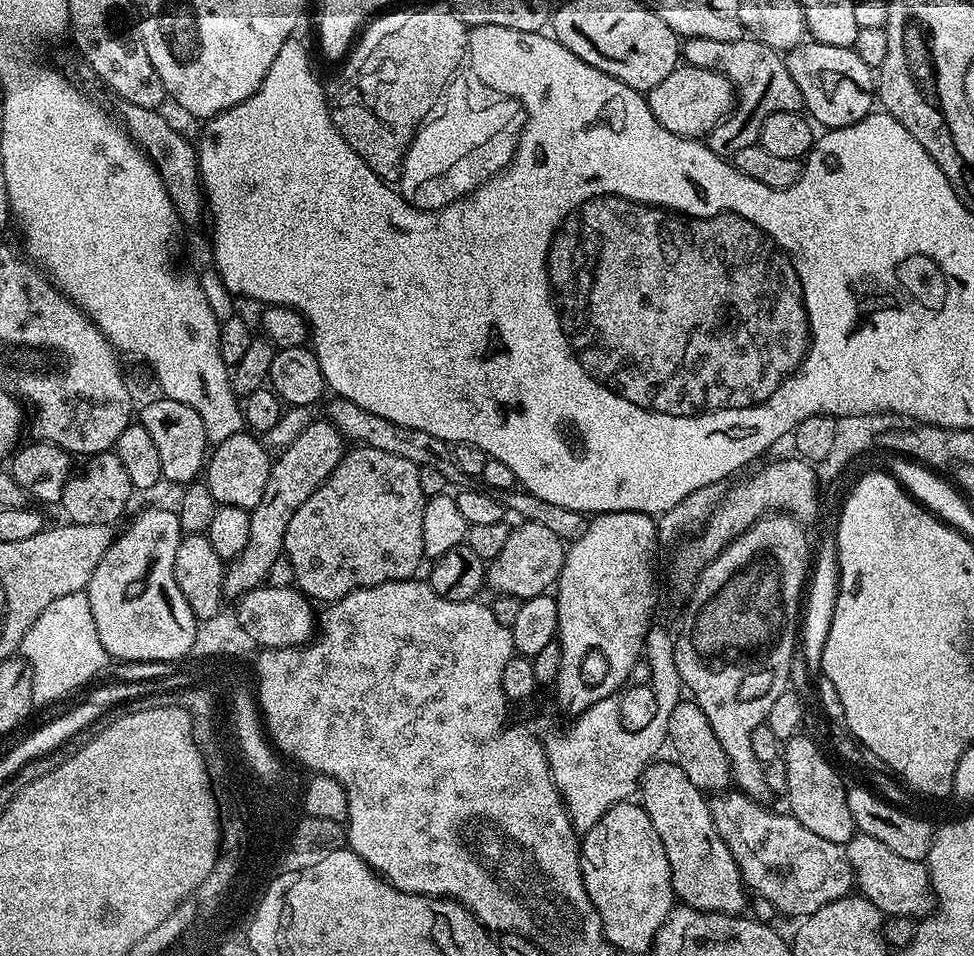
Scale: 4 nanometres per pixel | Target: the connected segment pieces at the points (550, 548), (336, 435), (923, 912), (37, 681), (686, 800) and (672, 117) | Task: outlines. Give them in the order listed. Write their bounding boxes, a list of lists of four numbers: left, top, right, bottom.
[[486,522,566,602],[224,418,345,597],[843,834,936,918],[19,591,110,705],[638,758,749,916],[646,63,736,138]]

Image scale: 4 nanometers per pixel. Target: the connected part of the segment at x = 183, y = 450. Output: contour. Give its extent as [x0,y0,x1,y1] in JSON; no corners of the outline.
[138,398,210,486]

